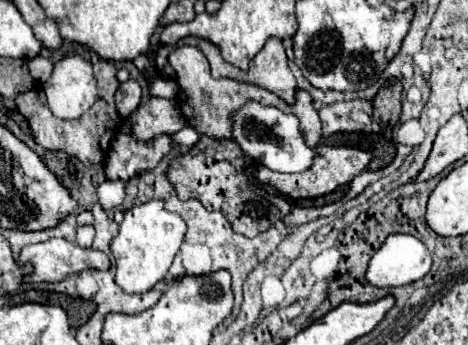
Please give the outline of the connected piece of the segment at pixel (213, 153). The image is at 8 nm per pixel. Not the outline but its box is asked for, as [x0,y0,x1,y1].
[166,137,290,237]

